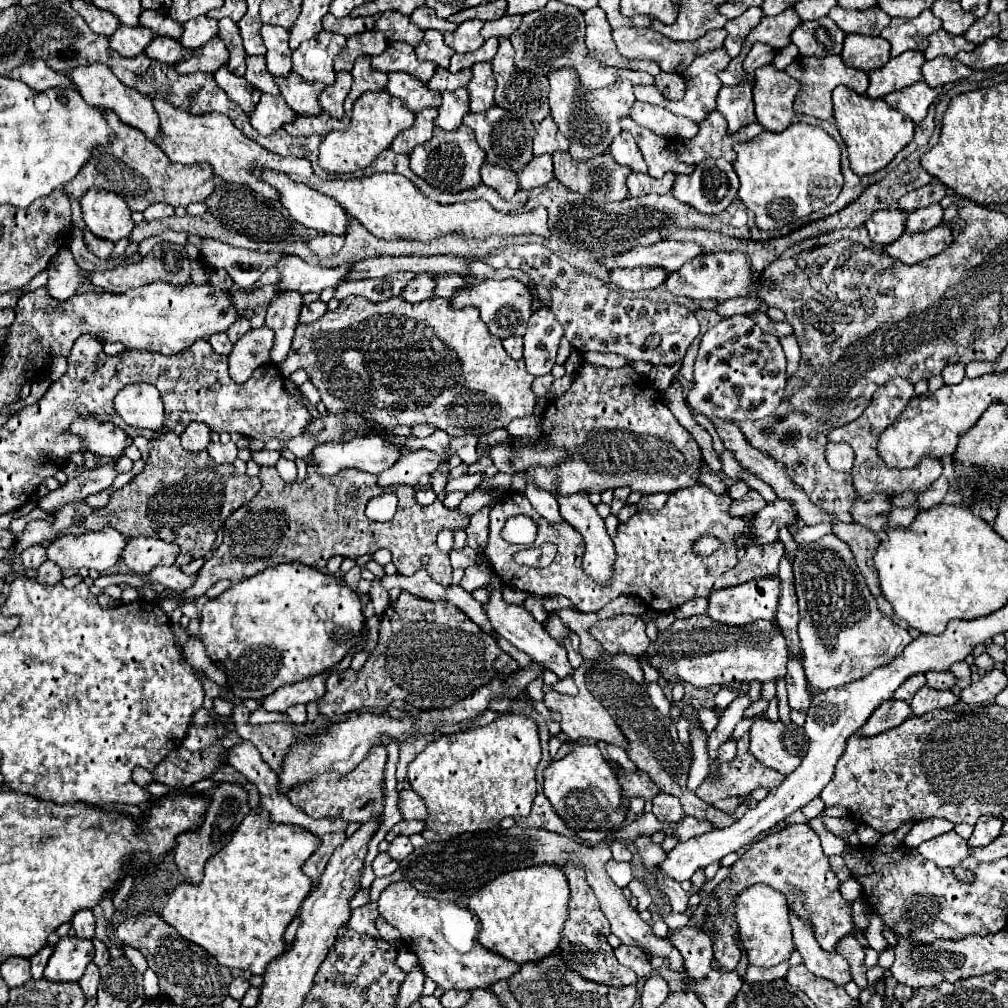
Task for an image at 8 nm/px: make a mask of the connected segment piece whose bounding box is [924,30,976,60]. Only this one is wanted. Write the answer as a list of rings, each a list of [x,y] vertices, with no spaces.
[[[938,30],[938,32],[930,34],[930,36],[928,36],[928,42],[930,42],[930,44],[928,44],[926,52],[924,52],[926,60],[932,60],[932,58],[942,56],[942,54],[954,58],[960,50],[970,52],[970,50],[976,46],[976,44],[964,40],[962,36],[952,36],[952,34],[948,34],[946,30]]]

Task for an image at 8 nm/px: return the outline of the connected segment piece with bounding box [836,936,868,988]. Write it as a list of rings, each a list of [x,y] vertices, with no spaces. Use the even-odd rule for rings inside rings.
[[[844,936],[838,942],[836,952],[850,962],[850,970],[852,970],[854,982],[860,988],[866,988],[868,980],[866,980],[866,966],[864,966],[864,948],[858,944],[858,940],[852,938],[852,936]]]

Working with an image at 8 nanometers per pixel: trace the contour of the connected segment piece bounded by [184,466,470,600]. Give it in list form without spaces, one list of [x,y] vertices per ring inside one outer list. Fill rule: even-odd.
[[[262,466],[260,480],[260,492],[224,522],[224,542],[208,556],[198,572],[196,584],[184,592],[186,598],[194,600],[204,596],[218,580],[240,582],[282,562],[302,562],[324,570],[326,562],[336,554],[356,560],[358,556],[376,552],[378,548],[392,552],[392,562],[402,576],[412,576],[424,566],[438,584],[452,584],[452,566],[448,554],[436,548],[436,536],[440,530],[468,528],[470,516],[460,510],[446,508],[442,500],[436,500],[430,506],[420,506],[411,486],[399,486],[396,493],[398,510],[382,528],[382,522],[372,522],[364,514],[368,500],[378,496],[376,476],[368,472],[344,470],[344,474],[336,474],[336,478],[320,478],[320,474],[312,474],[312,470],[308,470],[304,482],[284,482],[274,466]],[[352,490],[360,490],[356,500],[348,498],[348,492]]]

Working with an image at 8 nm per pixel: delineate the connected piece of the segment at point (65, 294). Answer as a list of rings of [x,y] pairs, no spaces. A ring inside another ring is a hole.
[[[60,250],[56,258],[48,264],[48,282],[46,290],[54,300],[68,300],[72,294],[76,294],[76,288],[82,286],[82,274],[80,268],[74,264],[74,258],[70,250]]]

